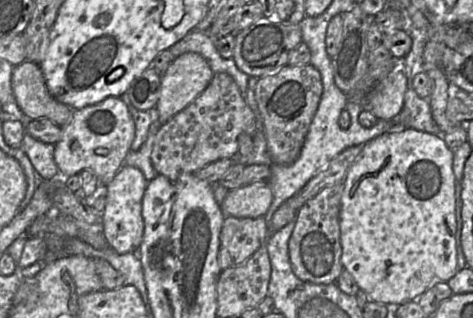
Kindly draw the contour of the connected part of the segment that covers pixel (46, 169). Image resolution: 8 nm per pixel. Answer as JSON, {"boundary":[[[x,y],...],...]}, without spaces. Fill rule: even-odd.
{"boundary":[[[25,132],[21,148],[27,154],[41,179],[55,180],[59,178],[59,169],[54,160],[54,144],[44,143]]]}

